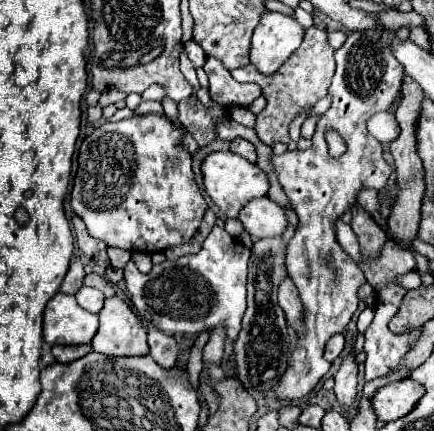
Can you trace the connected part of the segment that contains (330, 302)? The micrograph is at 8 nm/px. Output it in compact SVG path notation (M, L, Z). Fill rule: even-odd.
M376 25L366 31L348 33L344 45L336 51L336 73L328 89L332 105L316 125L312 147L306 151L286 151L272 157L278 181L298 215L298 229L288 243L286 265L290 279L300 291L300 299L304 303L304 323L308 327L304 335L298 335L296 351L290 353L288 369L276 387L276 395L280 399L300 399L316 387L316 383L330 369L330 363L324 359L328 339L336 333L344 333L358 309L358 289L366 283L366 277L362 275L358 263L354 263L354 259L350 259L350 255L346 255L338 245L334 221L350 209L360 189L370 187L380 191L388 183L390 167L382 159L382 143L368 133L366 121L378 111L388 111L400 99L402 79L406 73L402 63L394 59L392 45L408 39L410 27L392 31L384 25ZM328 127L336 129L348 145L346 153L338 159L328 155L328 147L324 143L324 131Z

